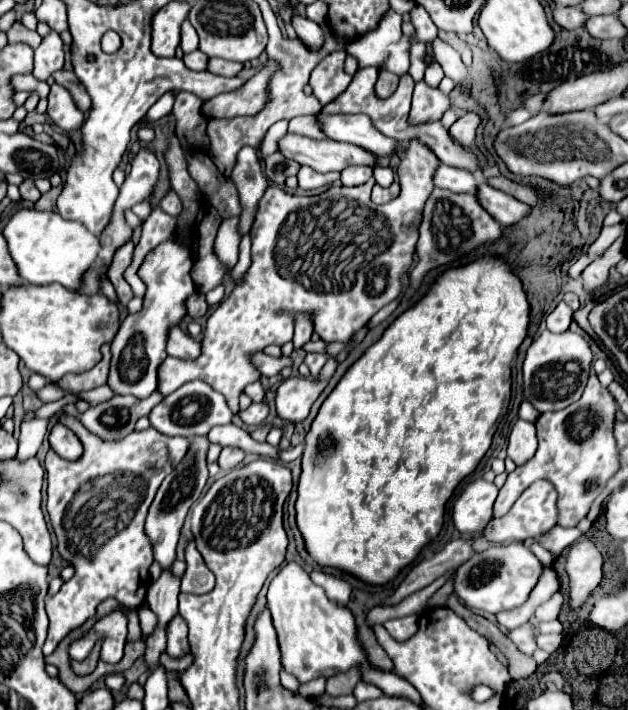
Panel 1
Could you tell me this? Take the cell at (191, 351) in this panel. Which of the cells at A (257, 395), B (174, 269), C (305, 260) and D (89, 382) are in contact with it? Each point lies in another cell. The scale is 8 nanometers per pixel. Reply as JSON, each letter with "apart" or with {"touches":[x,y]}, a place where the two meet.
{"A":"apart","B":{"touches":[167,337]},"C":{"touches":[188,358]},"D":"apart"}

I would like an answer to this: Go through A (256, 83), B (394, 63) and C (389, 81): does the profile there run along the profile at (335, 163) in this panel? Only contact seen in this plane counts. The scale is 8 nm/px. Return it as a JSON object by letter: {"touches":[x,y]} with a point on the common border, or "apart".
{"A":"apart","B":"apart","C":"apart"}

